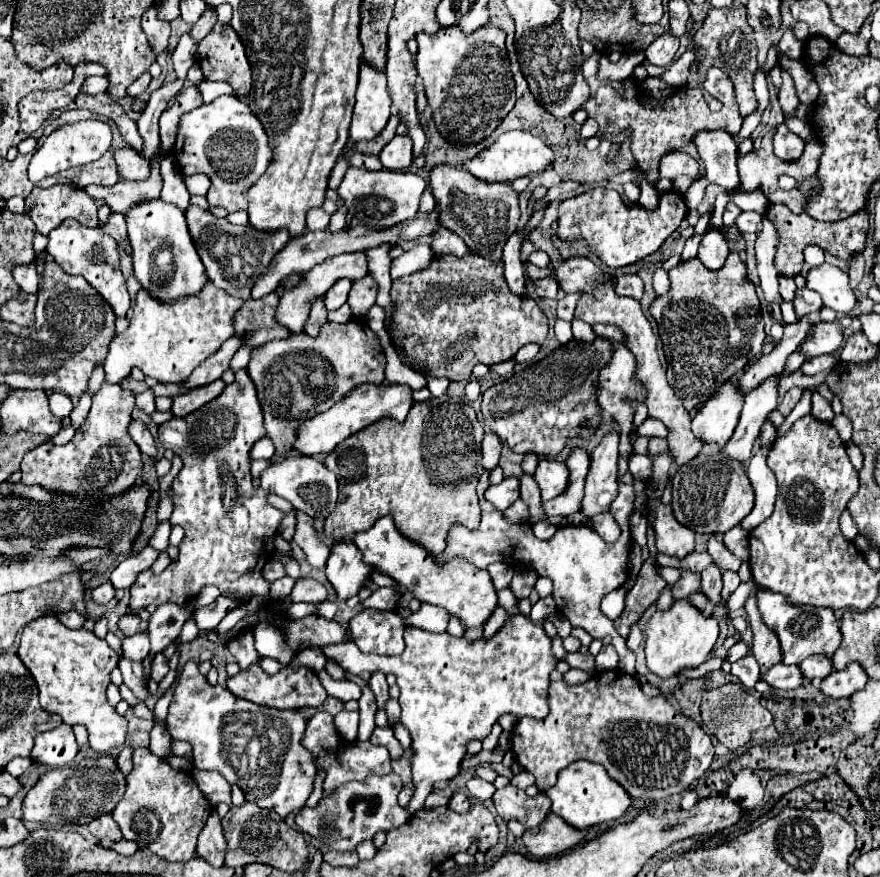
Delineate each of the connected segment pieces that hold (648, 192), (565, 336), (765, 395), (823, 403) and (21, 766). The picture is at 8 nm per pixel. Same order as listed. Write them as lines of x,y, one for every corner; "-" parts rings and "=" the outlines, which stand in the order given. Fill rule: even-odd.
633,166
633,168
631,168
631,172
635,174
637,182
640,183
640,197
638,203
648,210
655,209
659,202
660,193
645,180
643,172
641,172
641,170
637,170
637,168
=
557,320
553,330
555,330
555,338
559,340
559,344
567,344
567,342
573,338
573,334
571,334
571,322
=
775,376
761,382
755,390
745,394
745,406
739,418
739,424
721,452
739,460
747,462
753,452
753,444
759,436
761,426
767,422
769,412
777,408
777,380
=
815,390
815,394
813,394
813,412
811,412
813,416
817,416
819,420
827,420
827,422
831,422
833,418
835,418
835,414
833,414
833,410
831,410
831,404
827,404
827,400
823,400
819,394
817,394
817,390
=
13,758
9,764
7,764
7,772
9,774
13,774
15,778
19,778
21,774
25,774
27,770
29,770
29,766
33,764
33,760
31,758

